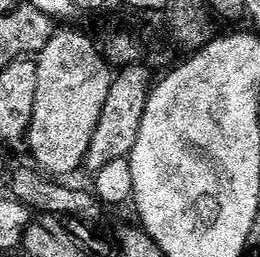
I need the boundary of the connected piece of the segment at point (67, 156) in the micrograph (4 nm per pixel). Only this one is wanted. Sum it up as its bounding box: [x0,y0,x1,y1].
[26,28,114,175]

